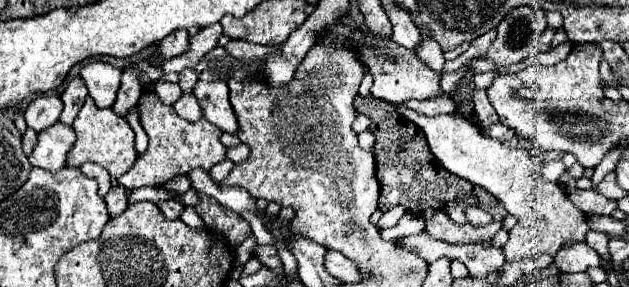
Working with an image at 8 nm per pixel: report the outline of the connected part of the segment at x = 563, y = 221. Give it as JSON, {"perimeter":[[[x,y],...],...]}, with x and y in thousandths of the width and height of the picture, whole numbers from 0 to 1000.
{"perimeter":[[[636,366],[633,387],[674,456],[687,540],[709,596],[773,659],[776,672],[792,686],[792,700],[808,728],[811,749],[824,763],[820,791],[811,798],[808,847],[801,854],[804,902],[846,902],[859,889],[849,889],[849,875],[884,889],[893,854],[928,840],[928,819],[938,798],[932,777],[932,749],[903,700],[900,672],[884,638],[865,631],[859,603],[859,561],[836,519],[804,512],[801,498],[769,470],[754,429],[725,394],[677,408],[655,380],[645,380],[642,366]]]}

